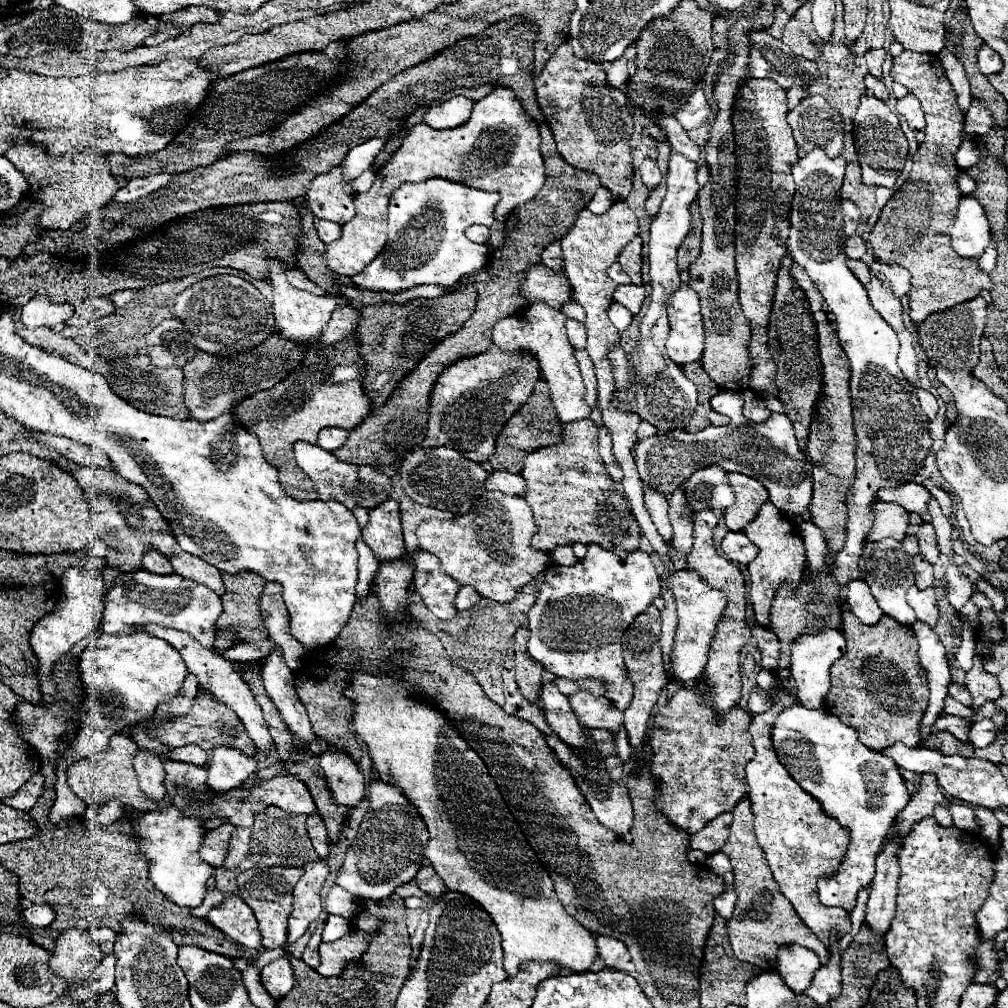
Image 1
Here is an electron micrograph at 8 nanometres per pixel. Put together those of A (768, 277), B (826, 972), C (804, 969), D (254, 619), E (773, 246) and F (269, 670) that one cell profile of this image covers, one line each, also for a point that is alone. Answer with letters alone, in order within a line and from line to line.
A E
B
C
D
F

